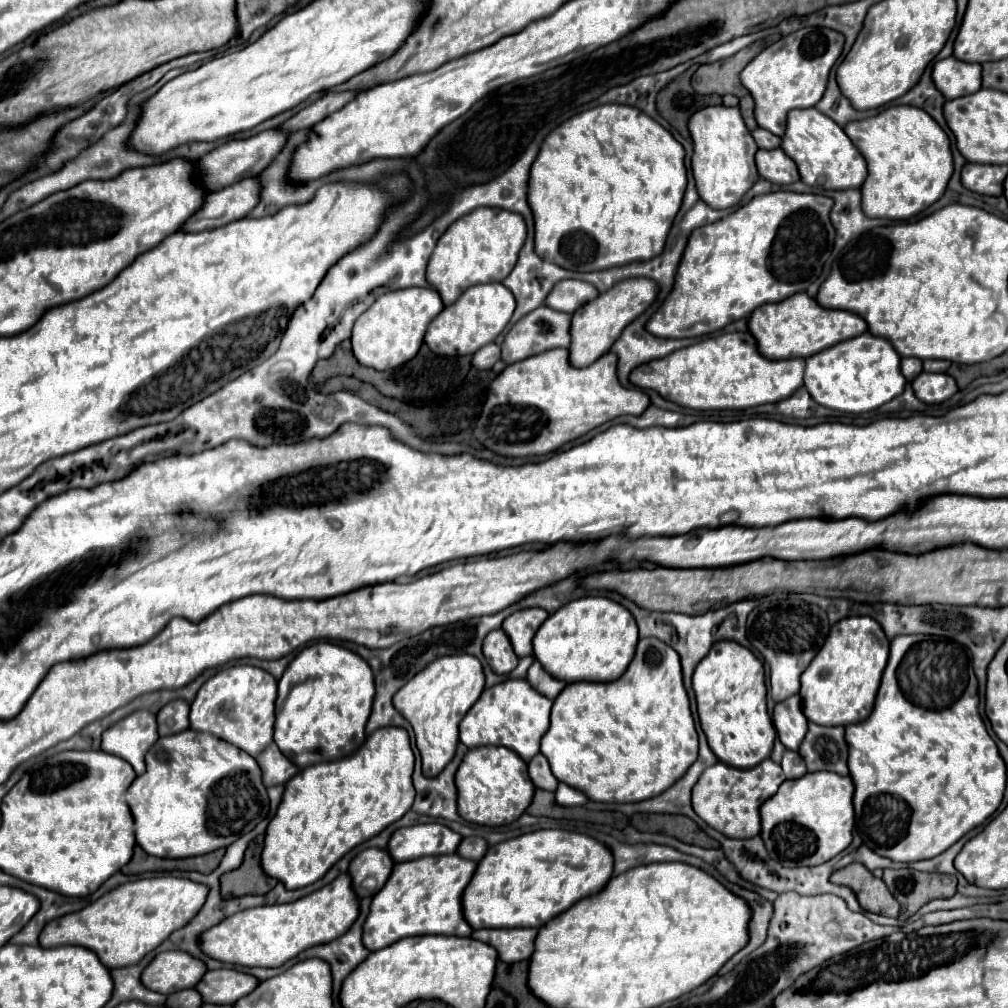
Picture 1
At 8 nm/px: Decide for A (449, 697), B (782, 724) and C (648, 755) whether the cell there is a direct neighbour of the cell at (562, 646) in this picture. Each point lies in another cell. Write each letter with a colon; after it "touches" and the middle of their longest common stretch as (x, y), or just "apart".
A: apart
B: apart
C: touches (610, 680)

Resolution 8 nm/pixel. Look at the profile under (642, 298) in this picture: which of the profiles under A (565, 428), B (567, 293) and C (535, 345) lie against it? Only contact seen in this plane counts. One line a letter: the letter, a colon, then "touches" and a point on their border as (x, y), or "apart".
A: touches (584, 366)
B: touches (586, 302)
C: touches (569, 331)

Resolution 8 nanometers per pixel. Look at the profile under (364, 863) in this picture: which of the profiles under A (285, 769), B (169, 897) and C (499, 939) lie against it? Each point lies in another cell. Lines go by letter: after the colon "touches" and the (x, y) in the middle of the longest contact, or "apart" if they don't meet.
A: apart
B: apart
C: apart

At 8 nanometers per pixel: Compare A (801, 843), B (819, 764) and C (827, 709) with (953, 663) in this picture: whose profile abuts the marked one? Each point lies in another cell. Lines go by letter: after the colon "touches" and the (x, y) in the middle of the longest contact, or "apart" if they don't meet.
A: touches (852, 800)
B: touches (848, 750)
C: touches (878, 688)

